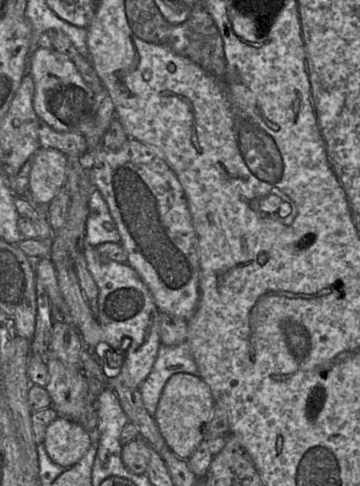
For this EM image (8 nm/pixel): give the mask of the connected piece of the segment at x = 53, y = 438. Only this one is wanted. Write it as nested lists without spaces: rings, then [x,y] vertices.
[[[58,417],[48,425],[41,445],[37,446],[42,446],[44,448],[52,462],[64,468],[70,468],[85,455],[91,445],[92,435],[84,427],[70,419]]]

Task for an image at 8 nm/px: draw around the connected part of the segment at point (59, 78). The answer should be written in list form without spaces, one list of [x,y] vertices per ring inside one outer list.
[[[38,47],[30,58],[29,75],[35,86],[33,108],[39,120],[56,131],[83,135],[92,149],[102,148],[100,141],[105,131],[97,126],[94,93],[73,61],[52,48]]]

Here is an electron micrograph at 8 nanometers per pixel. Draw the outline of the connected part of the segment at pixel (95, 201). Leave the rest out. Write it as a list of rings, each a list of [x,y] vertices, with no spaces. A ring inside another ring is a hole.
[[[94,190],[89,196],[88,209],[84,233],[86,245],[96,248],[107,242],[120,244],[121,237],[115,222],[106,202],[97,190]]]

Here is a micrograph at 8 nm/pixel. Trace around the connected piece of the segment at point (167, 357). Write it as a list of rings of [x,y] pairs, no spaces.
[[[187,340],[176,346],[160,345],[151,372],[138,388],[150,415],[155,415],[167,380],[177,373],[199,374]]]

